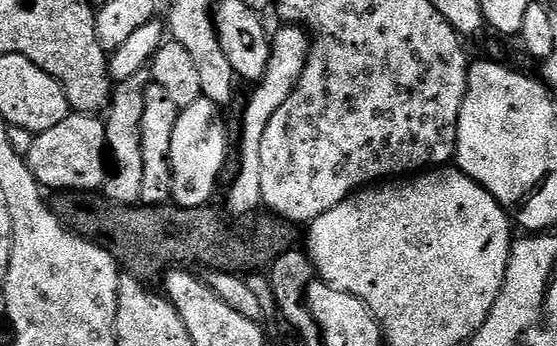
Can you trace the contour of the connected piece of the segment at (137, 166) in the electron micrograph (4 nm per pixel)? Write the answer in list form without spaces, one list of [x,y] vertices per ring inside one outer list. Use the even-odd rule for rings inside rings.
[[[140,71],[137,75],[129,75],[129,79],[120,81],[114,86],[111,103],[105,110],[109,157],[110,160],[111,157],[115,160],[119,170],[112,177],[110,174],[104,180],[101,193],[108,202],[116,206],[134,206],[141,195],[141,151],[143,150],[141,119],[145,115],[145,91],[150,84],[152,84],[150,72]]]

